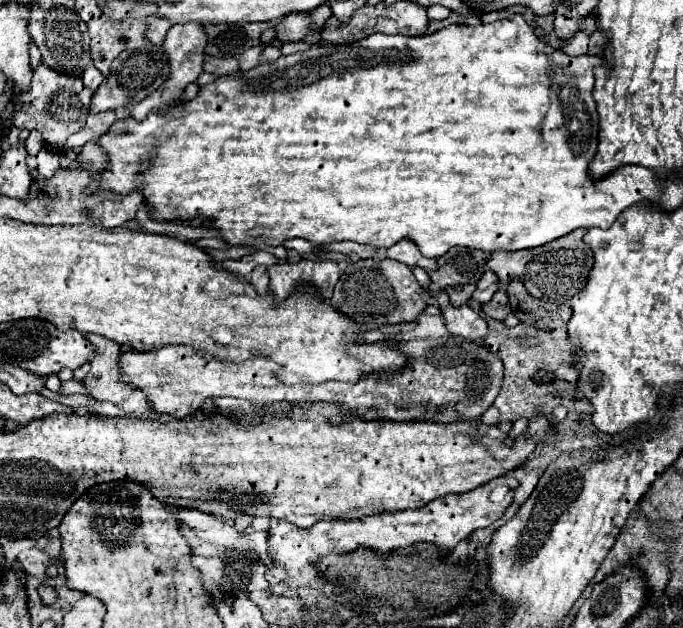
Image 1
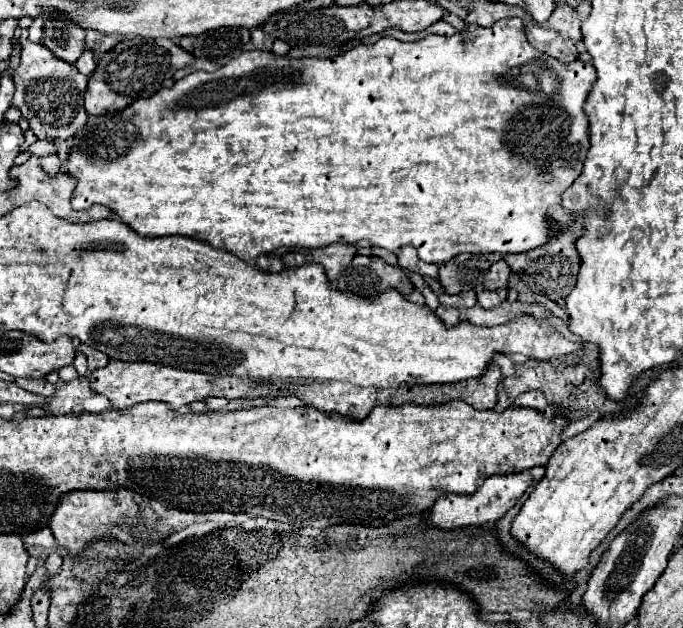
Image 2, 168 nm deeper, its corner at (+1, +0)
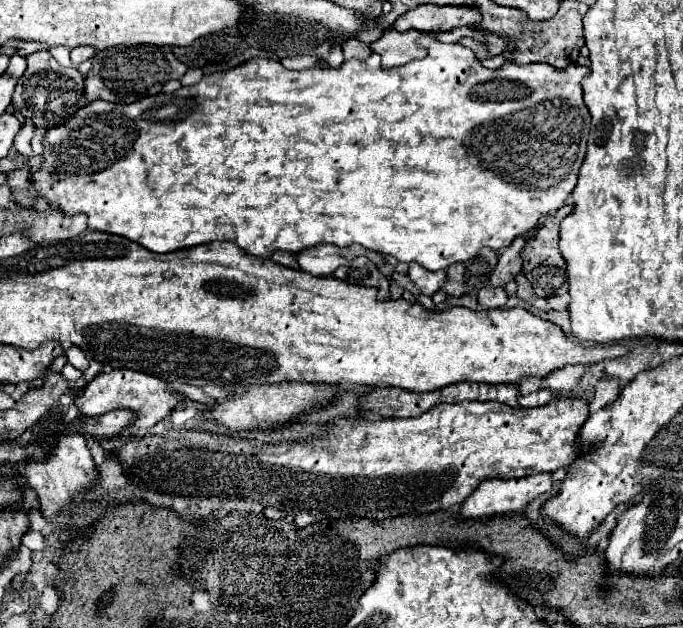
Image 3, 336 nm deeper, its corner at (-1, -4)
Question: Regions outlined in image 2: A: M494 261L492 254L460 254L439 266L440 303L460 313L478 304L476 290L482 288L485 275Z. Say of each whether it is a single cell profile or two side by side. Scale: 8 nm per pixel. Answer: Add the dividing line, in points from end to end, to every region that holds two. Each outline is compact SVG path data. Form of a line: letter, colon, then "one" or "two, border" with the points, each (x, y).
A: two, border (475, 290), (469, 289), (456, 294), (442, 291)

